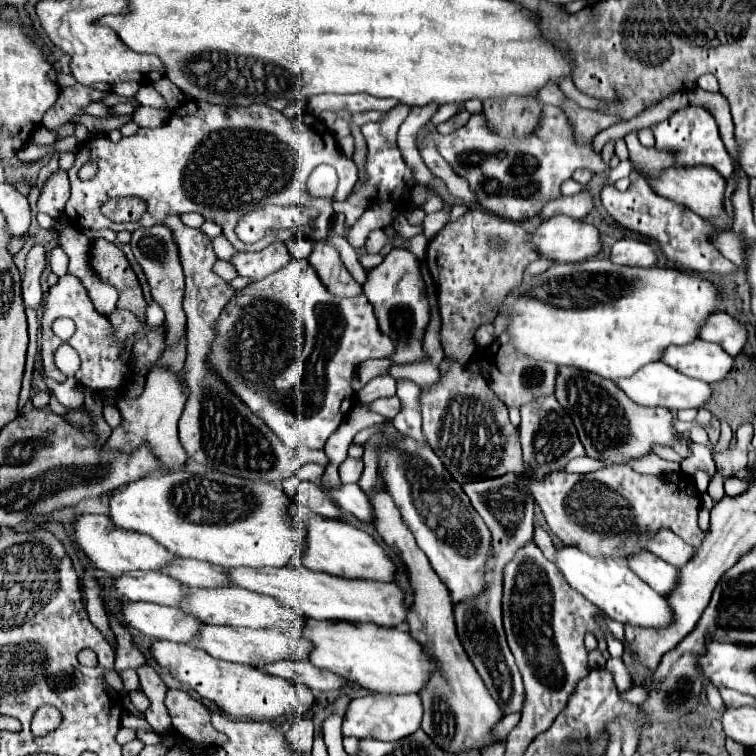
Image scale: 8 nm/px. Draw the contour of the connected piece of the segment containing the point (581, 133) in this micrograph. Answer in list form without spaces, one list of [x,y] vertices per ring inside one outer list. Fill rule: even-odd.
[[[565,100],[563,110],[567,112],[567,116],[573,120],[573,126],[577,128],[577,138],[583,140],[591,140],[597,132],[603,130],[603,126],[613,126],[617,122],[621,122],[619,116],[607,116],[601,112],[593,112],[593,110],[585,110],[581,106],[577,106],[573,100]]]

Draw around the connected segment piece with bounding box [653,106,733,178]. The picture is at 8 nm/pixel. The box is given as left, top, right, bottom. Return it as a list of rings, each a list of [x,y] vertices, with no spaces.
[[[687,106],[687,110],[679,110],[675,112],[675,116],[671,116],[669,120],[653,126],[653,134],[655,134],[655,148],[657,150],[669,150],[675,154],[675,166],[711,166],[715,168],[723,178],[729,178],[733,172],[731,166],[731,158],[719,138],[719,130],[715,124],[715,118],[697,106]]]

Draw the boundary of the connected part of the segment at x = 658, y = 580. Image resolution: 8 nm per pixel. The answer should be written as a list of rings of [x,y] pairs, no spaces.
[[[641,550],[627,558],[627,564],[641,580],[645,580],[653,590],[663,596],[673,592],[675,584],[679,582],[679,568],[667,564],[665,560],[647,550]]]

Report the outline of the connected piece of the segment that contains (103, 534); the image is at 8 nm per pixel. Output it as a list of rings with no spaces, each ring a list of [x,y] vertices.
[[[81,514],[75,522],[75,534],[77,534],[77,544],[87,554],[87,558],[99,570],[105,570],[113,576],[121,576],[123,572],[133,572],[133,570],[161,572],[177,558],[175,554],[167,552],[167,548],[163,548],[159,542],[151,540],[151,536],[117,528],[115,524],[111,524],[107,516],[99,516],[99,514]]]

